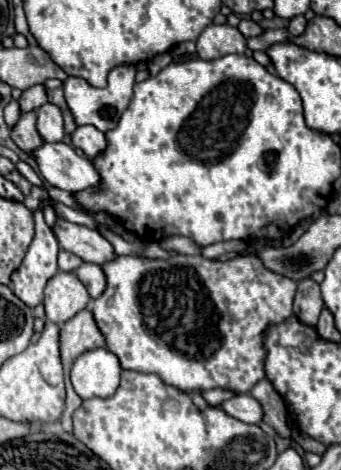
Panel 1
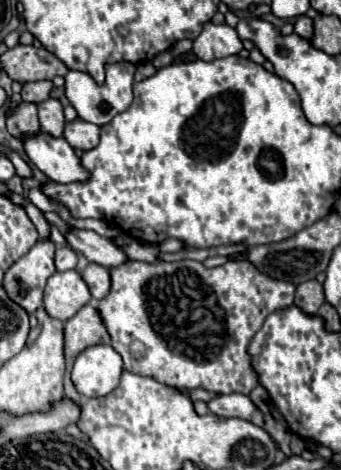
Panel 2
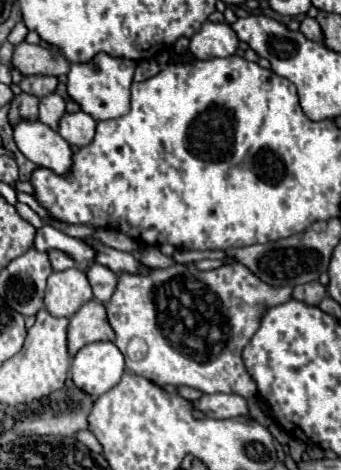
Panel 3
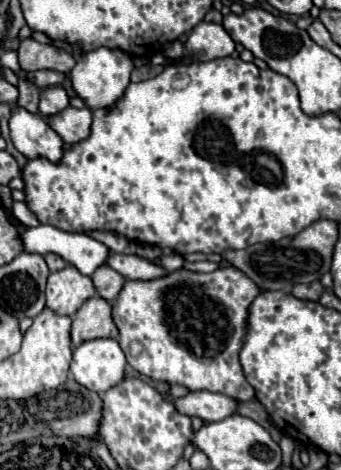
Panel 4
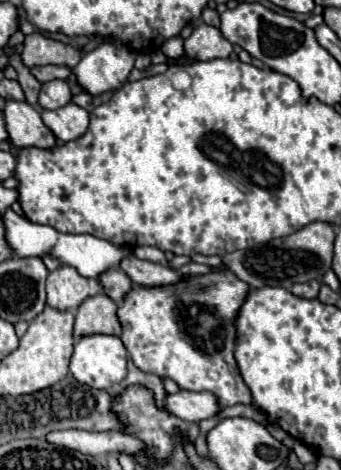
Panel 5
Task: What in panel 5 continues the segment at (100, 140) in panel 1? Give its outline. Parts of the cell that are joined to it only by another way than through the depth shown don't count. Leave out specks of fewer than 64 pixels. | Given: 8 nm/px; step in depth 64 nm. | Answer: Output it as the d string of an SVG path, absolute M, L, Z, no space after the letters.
M70 102L58 110L42 110L42 120L58 140L68 142L78 140L88 130L90 116L88 110Z

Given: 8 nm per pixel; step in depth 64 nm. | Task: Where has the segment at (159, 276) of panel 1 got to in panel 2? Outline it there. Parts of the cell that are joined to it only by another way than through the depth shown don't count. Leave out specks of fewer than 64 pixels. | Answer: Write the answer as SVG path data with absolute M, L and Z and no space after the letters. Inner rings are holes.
M190 258L154 264L126 260L124 264L110 268L110 278L112 288L96 308L112 338L112 348L124 360L124 368L140 376L152 376L178 390L204 388L218 394L252 392L258 384L258 376L252 368L252 356L248 356L248 344L272 312L292 306L296 290L294 284L264 276L250 260L228 260L216 268L206 268L202 262ZM134 342L144 346L142 354L132 352Z

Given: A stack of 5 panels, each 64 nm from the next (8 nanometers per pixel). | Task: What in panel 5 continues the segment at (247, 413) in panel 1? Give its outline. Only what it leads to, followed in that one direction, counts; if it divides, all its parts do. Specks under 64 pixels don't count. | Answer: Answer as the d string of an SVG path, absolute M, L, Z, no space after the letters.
M190 390L168 394L164 406L174 416L186 422L200 422L204 418L216 416L222 410L222 406L216 404L216 396L212 396L210 392L190 392Z

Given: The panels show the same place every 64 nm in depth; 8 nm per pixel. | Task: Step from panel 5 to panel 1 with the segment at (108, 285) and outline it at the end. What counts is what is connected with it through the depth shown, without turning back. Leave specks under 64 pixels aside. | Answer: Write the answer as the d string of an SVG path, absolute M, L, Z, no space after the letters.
M90 262L82 264L76 270L76 276L86 286L86 290L88 290L88 294L92 298L98 298L106 288L106 278L104 278L104 272L102 272L102 268L98 264L90 264Z

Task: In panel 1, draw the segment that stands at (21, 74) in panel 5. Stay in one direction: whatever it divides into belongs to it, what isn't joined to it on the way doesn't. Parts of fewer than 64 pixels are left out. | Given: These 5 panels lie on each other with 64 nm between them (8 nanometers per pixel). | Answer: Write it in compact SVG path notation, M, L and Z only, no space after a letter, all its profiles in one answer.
M34 112L22 114L18 124L12 128L10 136L18 144L18 148L24 150L30 158L32 158L32 148L40 148L40 144L44 144L36 130L36 114Z

